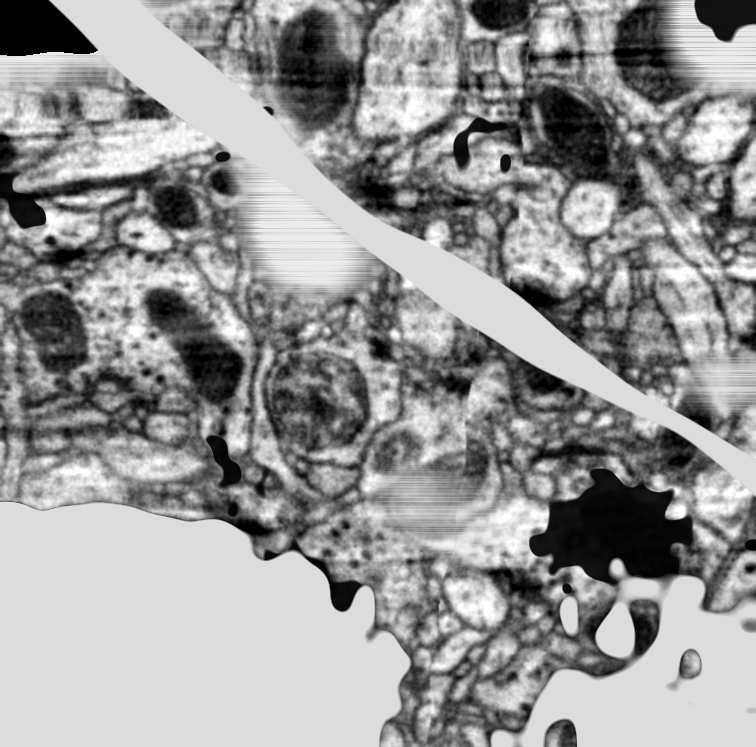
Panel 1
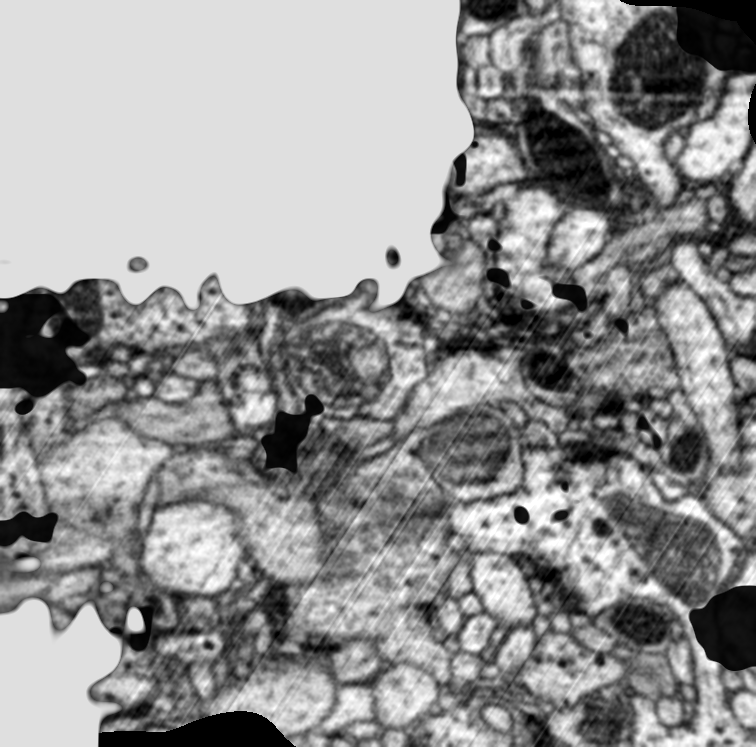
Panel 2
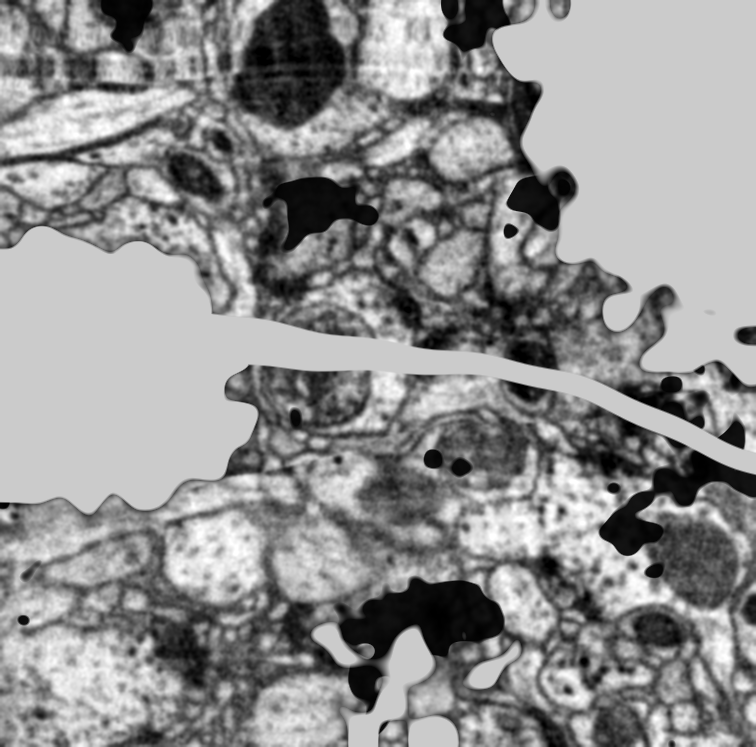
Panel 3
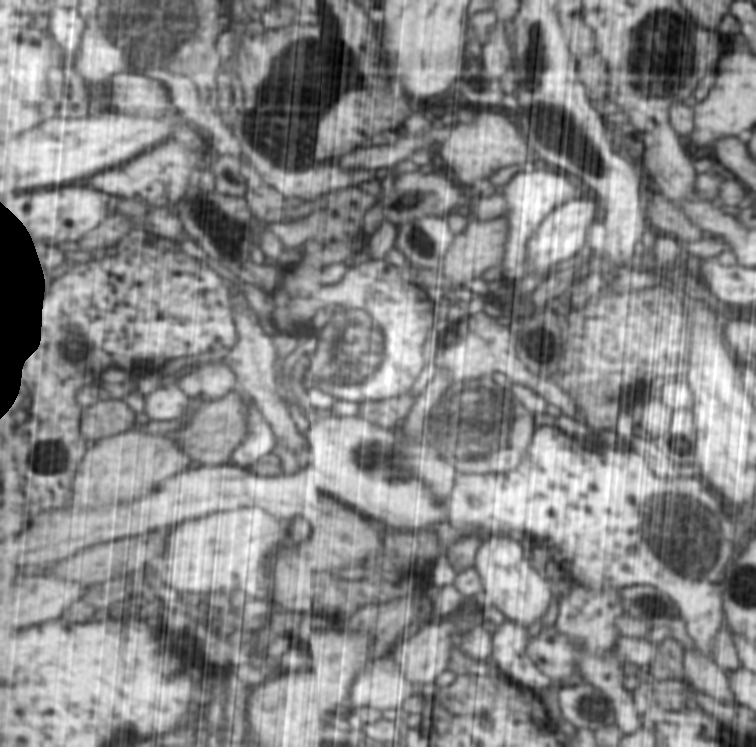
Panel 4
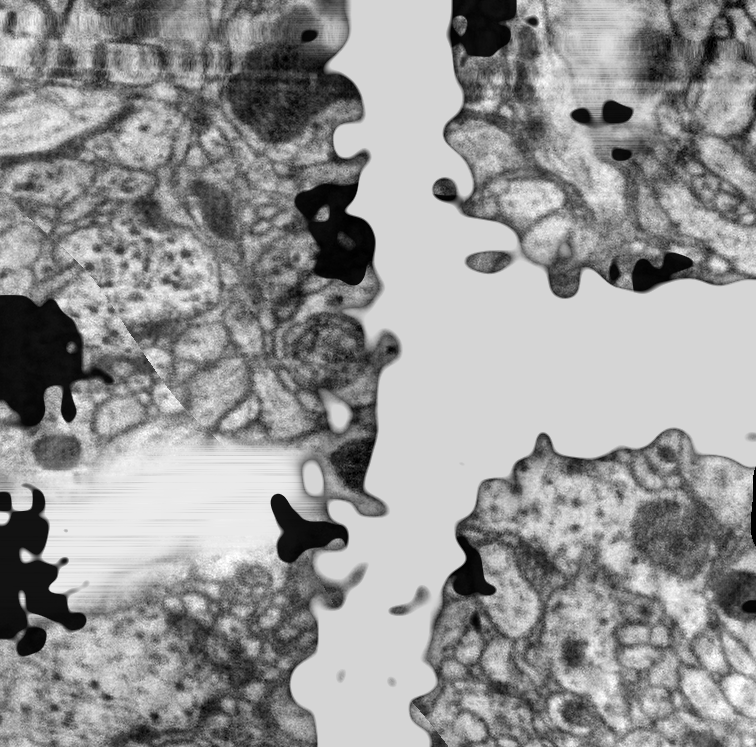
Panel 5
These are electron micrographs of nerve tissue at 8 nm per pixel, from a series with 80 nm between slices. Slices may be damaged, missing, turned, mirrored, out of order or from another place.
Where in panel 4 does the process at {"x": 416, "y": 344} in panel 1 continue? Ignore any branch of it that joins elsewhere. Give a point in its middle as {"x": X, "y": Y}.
{"x": 483, "y": 246}

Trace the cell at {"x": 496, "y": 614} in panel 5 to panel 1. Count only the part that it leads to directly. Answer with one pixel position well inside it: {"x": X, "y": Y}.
{"x": 482, "y": 598}

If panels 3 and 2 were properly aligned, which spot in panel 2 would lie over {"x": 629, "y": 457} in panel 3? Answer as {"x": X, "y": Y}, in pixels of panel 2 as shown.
{"x": 616, "y": 450}

